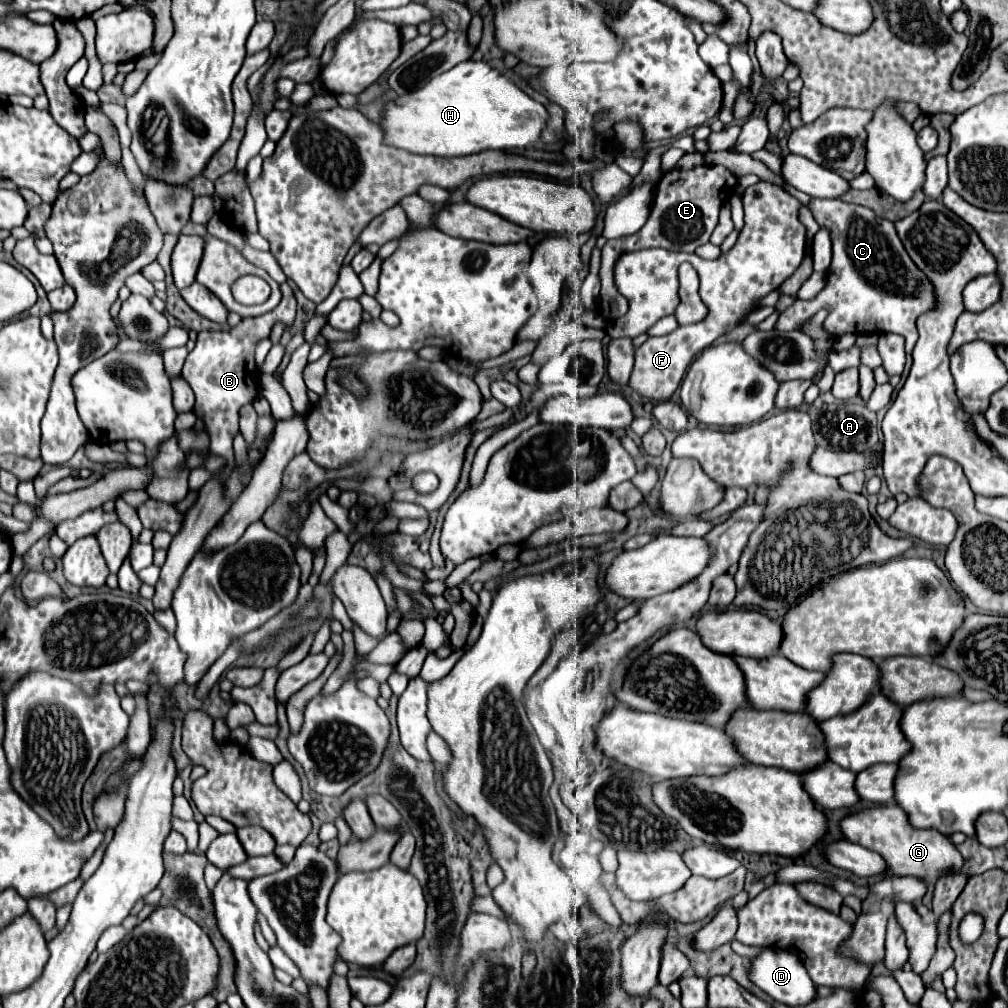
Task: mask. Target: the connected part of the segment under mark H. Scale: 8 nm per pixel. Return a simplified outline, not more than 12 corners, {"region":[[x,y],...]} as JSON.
{"region":[[486,61],[386,105],[386,143],[526,149],[548,109]]}

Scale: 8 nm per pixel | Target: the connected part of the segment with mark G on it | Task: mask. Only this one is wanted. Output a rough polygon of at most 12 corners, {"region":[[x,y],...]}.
{"region":[[896,803],[842,821],[890,875],[934,881],[960,871],[950,837],[912,827]]}

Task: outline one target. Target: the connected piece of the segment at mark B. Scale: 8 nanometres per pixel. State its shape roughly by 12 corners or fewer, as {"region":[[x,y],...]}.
{"region":[[296,299],[230,331],[200,331],[182,379],[210,433],[232,459],[238,409],[256,397],[256,343],[290,325]]}

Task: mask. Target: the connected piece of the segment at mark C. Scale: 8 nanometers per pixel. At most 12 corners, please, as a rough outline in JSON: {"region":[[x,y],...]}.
{"region":[[840,199],[808,203],[832,235],[826,287],[776,329],[828,309],[842,333],[898,333],[910,353],[934,285],[894,223]]}

